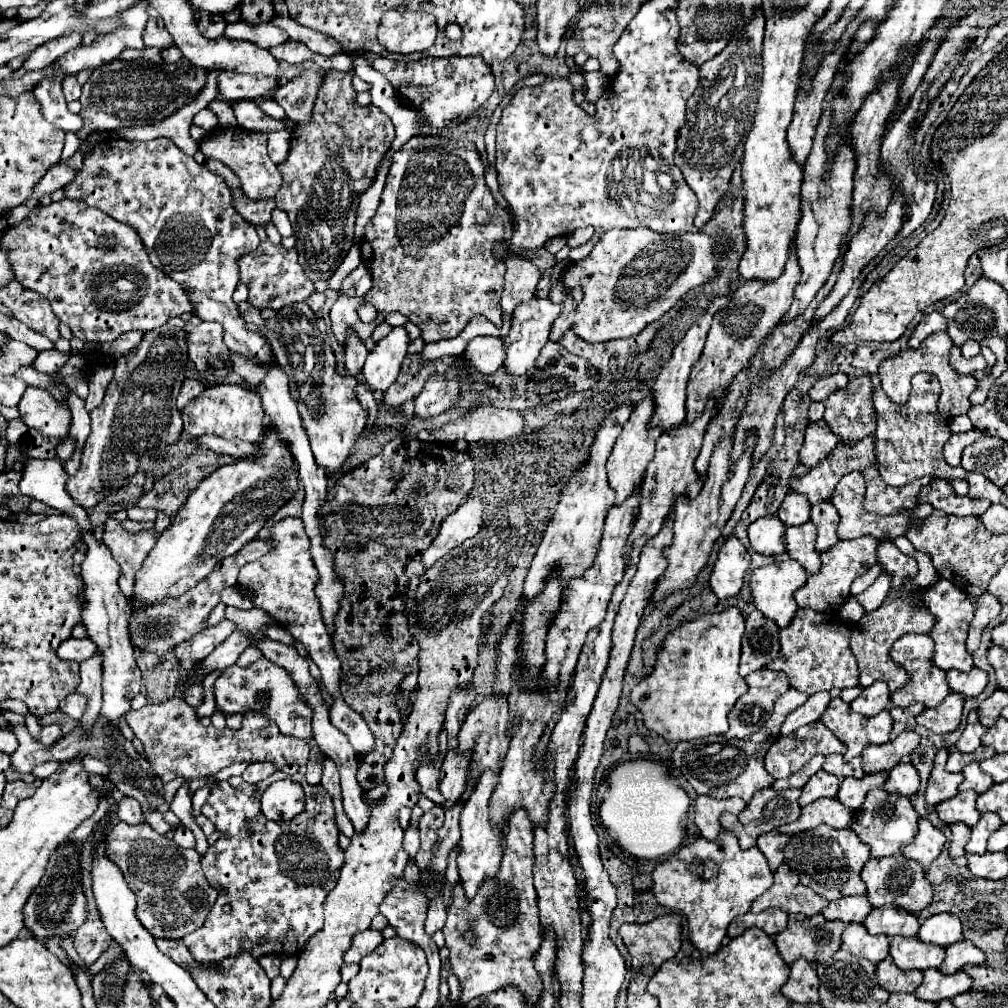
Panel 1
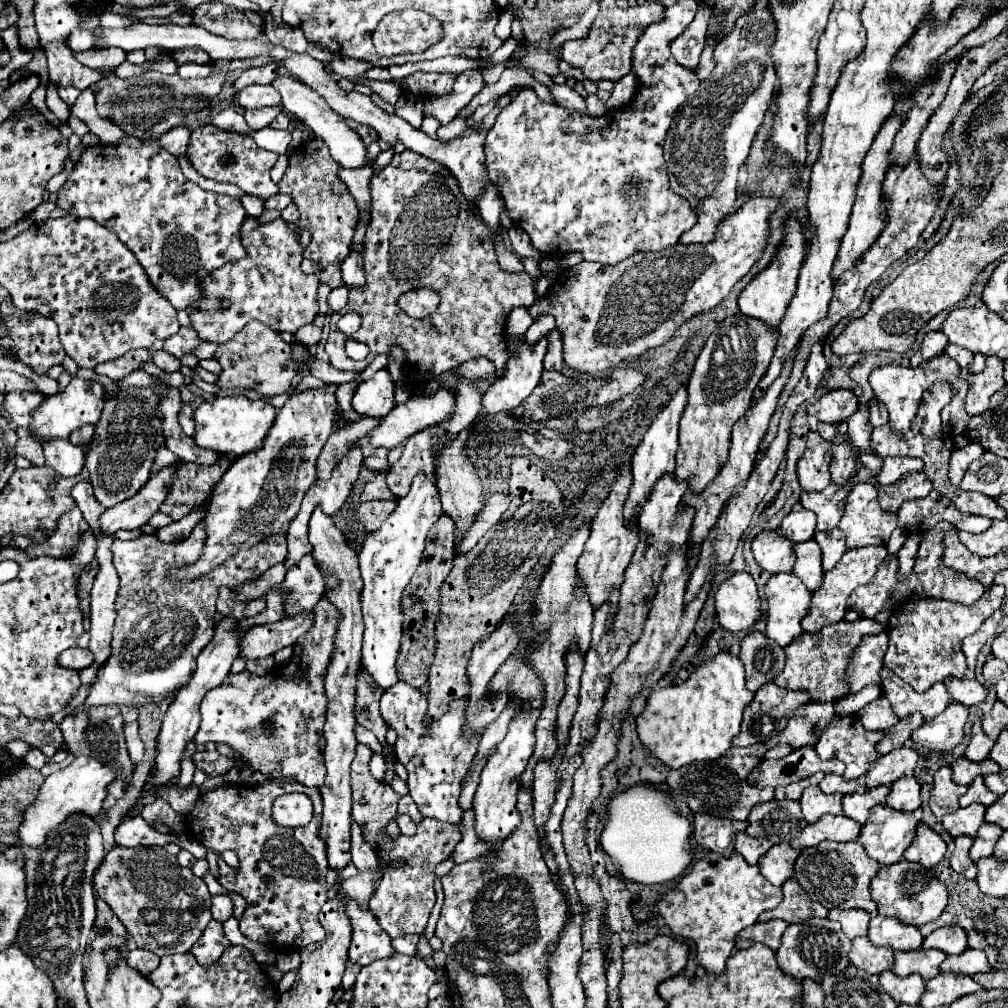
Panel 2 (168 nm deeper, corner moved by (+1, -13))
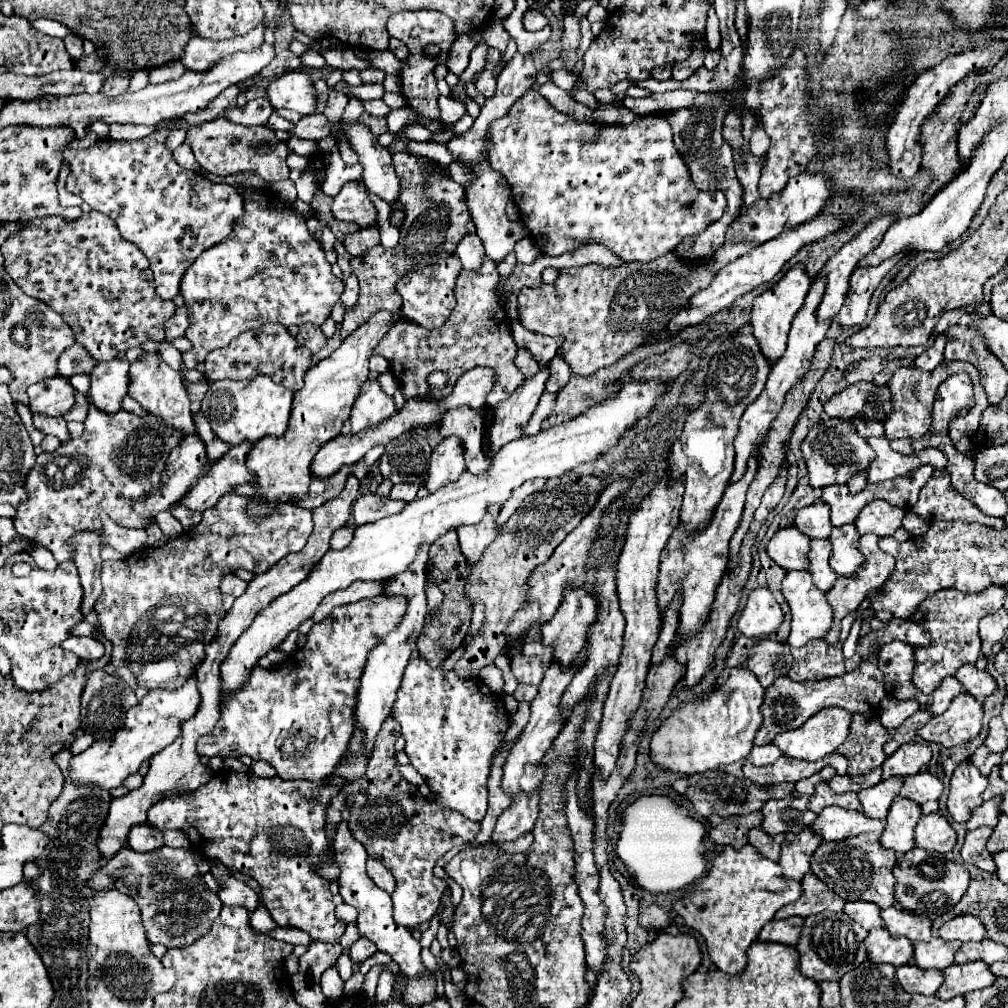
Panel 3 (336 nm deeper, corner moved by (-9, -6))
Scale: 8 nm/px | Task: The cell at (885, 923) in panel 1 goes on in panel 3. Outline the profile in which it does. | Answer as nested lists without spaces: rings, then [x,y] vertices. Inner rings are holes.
[[[887,907],[881,911],[881,917],[885,921],[885,929],[893,937],[907,937],[911,941],[931,939],[931,921],[925,915],[915,915],[897,907]]]

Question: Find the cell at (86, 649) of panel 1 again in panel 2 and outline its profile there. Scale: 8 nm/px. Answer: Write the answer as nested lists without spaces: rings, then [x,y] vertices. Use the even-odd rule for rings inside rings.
[[[75,646],[75,648],[69,648],[63,654],[59,654],[59,666],[67,666],[67,668],[73,668],[73,670],[83,670],[83,668],[89,668],[91,664],[93,664],[93,654],[87,648],[83,650],[83,648]]]

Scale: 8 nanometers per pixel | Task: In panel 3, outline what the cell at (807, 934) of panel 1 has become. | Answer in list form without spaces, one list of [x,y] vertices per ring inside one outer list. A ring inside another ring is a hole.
[[[823,911],[817,915],[809,915],[795,945],[801,961],[801,973],[813,981],[839,981],[855,965],[867,959],[867,951],[863,945],[865,937],[867,931],[861,929],[861,925],[853,923],[853,919],[849,919],[845,913]]]

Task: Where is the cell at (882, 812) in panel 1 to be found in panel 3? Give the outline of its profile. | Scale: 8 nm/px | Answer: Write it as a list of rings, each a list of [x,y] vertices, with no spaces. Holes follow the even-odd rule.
[[[897,797],[893,801],[893,805],[889,807],[887,823],[885,823],[883,835],[879,839],[881,847],[893,849],[897,853],[907,853],[909,849],[913,849],[915,847],[913,833],[915,833],[915,825],[921,815],[923,813],[921,813],[919,803]]]

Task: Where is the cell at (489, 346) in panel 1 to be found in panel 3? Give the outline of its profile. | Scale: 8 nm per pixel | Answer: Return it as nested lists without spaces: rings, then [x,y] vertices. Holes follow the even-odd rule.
[[[397,483],[397,485],[393,485],[389,497],[401,499],[401,501],[413,501],[417,497],[419,487],[421,487],[421,483]]]

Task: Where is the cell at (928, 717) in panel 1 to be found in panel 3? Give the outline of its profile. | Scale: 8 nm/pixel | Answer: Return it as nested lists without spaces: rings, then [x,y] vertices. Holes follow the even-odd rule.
[[[961,693],[951,701],[943,715],[933,717],[925,727],[919,729],[919,737],[943,747],[965,745],[979,735],[981,719],[981,703],[969,693]]]

